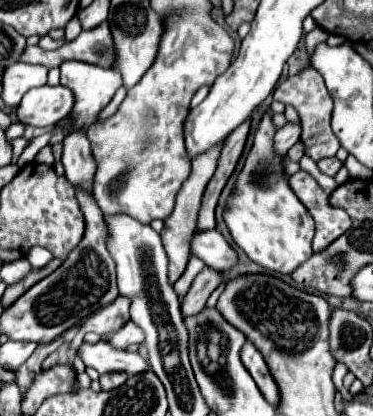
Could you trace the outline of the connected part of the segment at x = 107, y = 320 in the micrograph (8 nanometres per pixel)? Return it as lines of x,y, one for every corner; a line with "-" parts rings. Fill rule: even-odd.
118,296
112,304
108,304
108,306
100,308
98,312
90,314
88,320
82,322
78,334
72,340
72,348
78,348
82,344
84,334
96,332
104,338
108,332
120,330
128,320
130,320
130,300
124,298
124,296

